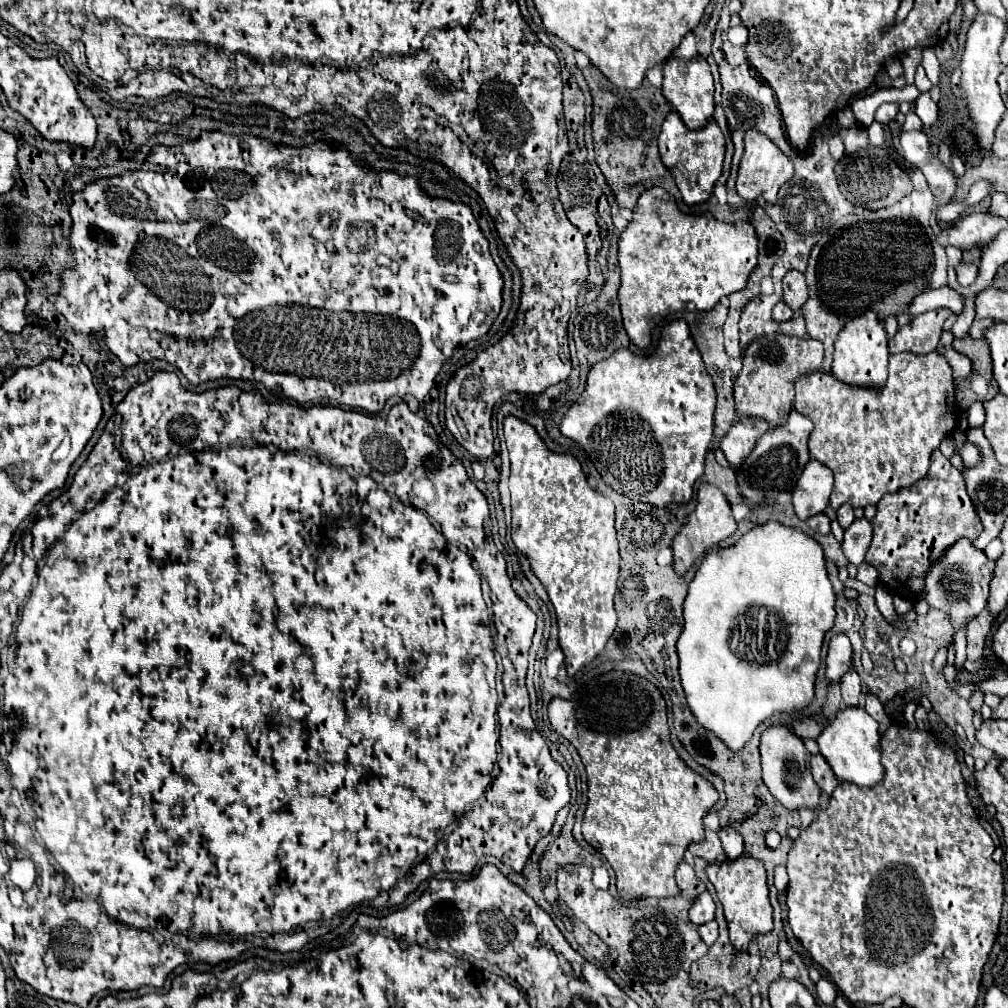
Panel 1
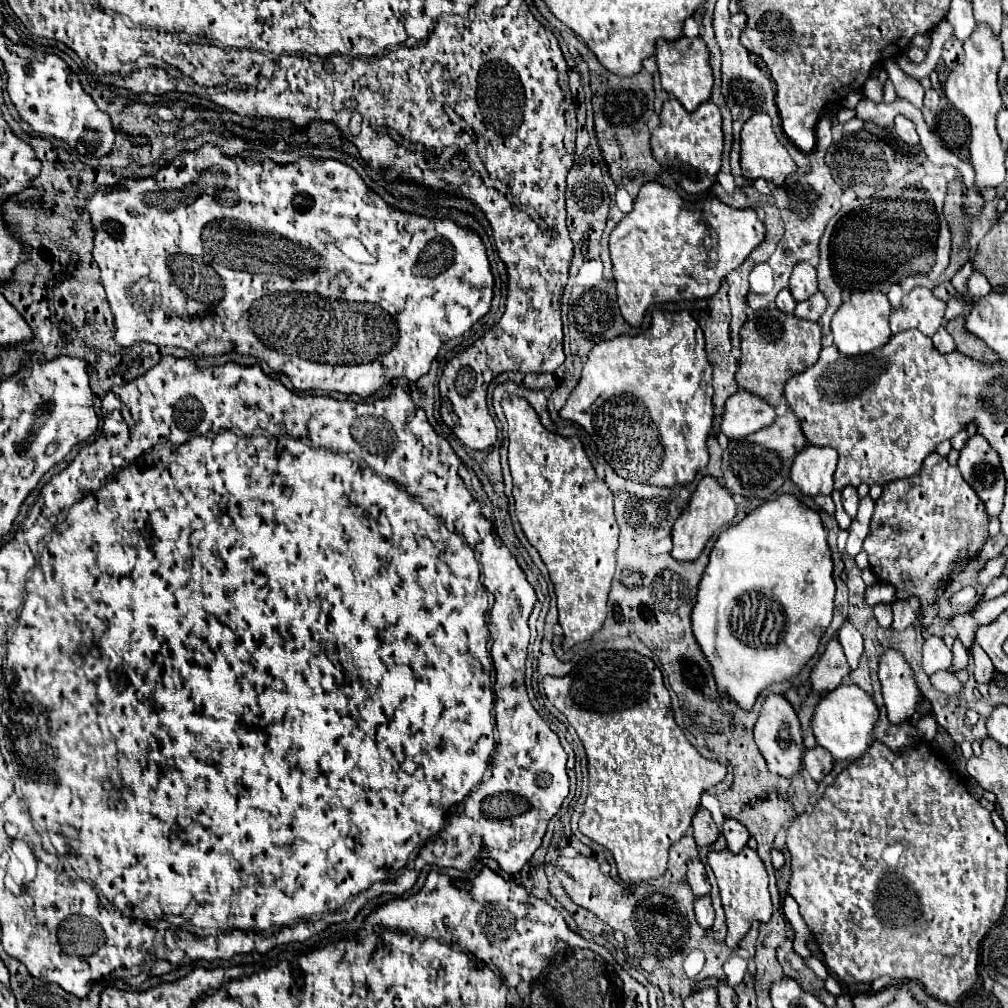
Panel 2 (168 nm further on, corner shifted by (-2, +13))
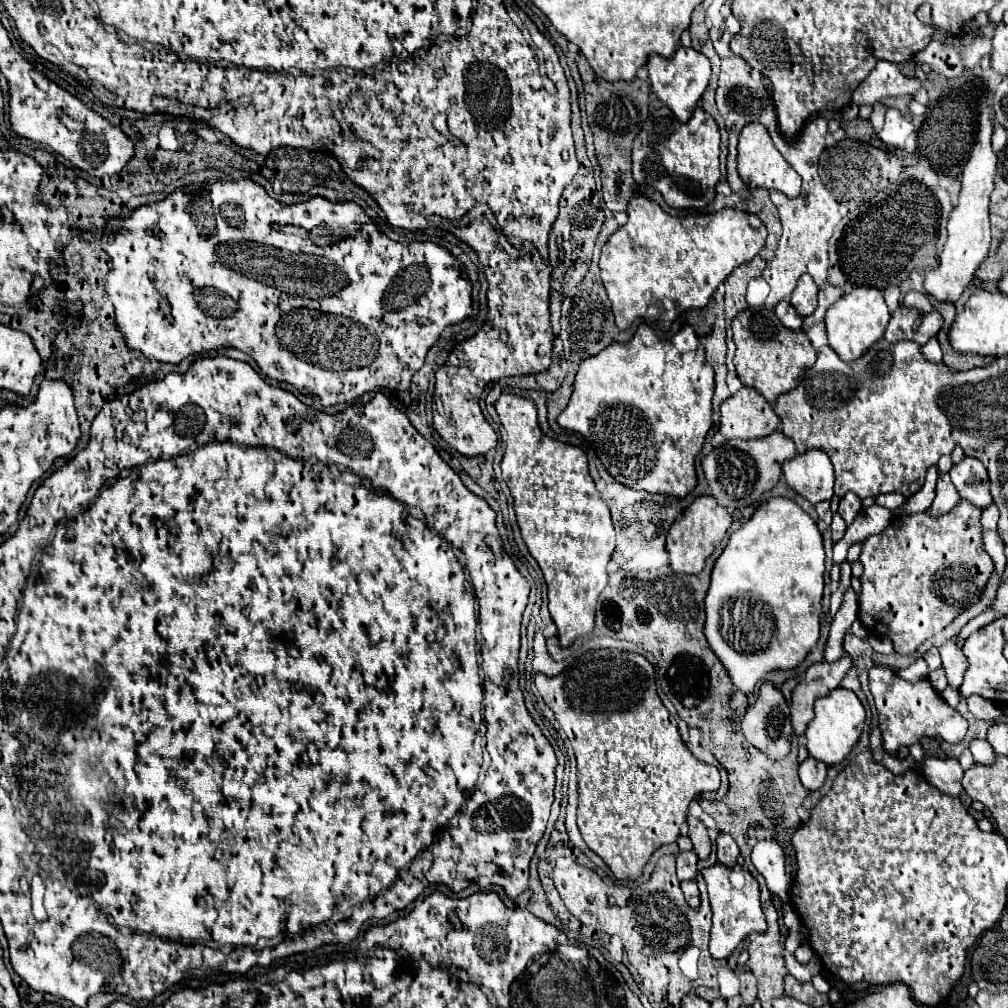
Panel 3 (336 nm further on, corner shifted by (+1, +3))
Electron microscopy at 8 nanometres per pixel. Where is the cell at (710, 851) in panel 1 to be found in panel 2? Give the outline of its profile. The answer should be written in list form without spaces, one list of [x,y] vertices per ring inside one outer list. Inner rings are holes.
[[[699,809],[697,815],[693,817],[693,837],[697,841],[697,845],[707,845],[711,847],[717,837],[721,835],[721,829],[715,825],[715,821],[711,819],[711,813],[707,809]]]

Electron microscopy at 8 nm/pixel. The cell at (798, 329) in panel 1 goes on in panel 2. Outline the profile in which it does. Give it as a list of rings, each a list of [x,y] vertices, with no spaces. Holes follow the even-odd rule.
[[[815,293],[815,295],[813,295],[813,297],[809,297],[807,301],[797,303],[797,307],[795,307],[793,315],[795,315],[795,317],[799,317],[799,319],[819,321],[819,319],[821,319],[821,315],[823,315],[823,311],[825,311],[825,307],[827,307],[825,297],[823,297],[821,293]]]

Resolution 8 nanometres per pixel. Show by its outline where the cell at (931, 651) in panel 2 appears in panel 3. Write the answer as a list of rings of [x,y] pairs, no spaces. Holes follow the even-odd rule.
[[[916,659],[910,667],[898,671],[898,675],[900,675],[902,679],[908,679],[908,681],[920,681],[920,679],[926,679],[926,677],[928,677],[926,661],[924,661],[924,659]]]

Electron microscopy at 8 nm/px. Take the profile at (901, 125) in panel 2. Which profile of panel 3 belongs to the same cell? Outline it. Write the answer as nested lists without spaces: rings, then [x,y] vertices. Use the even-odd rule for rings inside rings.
[[[888,107],[886,109],[886,121],[884,121],[884,127],[882,131],[878,133],[880,141],[884,145],[892,145],[892,147],[904,147],[904,141],[908,139],[908,135],[914,133],[914,125],[910,121],[904,119],[904,115],[894,109],[894,107]]]

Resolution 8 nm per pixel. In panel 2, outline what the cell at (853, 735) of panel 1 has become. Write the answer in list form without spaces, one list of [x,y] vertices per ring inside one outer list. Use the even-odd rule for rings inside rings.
[[[839,685],[835,691],[823,695],[813,715],[813,733],[817,745],[825,747],[835,761],[855,761],[869,751],[873,743],[873,729],[879,719],[879,711],[873,697],[867,695],[857,685]]]

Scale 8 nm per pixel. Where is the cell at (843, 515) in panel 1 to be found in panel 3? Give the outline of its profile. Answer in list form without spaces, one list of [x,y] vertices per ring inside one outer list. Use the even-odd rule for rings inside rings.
[[[848,493],[846,497],[840,499],[840,507],[838,507],[838,513],[842,515],[842,519],[846,521],[846,525],[852,525],[854,517],[862,511],[862,499],[854,493]]]

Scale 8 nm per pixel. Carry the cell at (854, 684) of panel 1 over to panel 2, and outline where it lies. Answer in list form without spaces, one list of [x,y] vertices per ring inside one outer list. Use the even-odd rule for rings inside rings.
[[[845,623],[839,629],[839,641],[841,641],[841,647],[845,651],[849,667],[857,669],[861,653],[863,653],[863,637],[861,637],[861,633],[851,623]]]

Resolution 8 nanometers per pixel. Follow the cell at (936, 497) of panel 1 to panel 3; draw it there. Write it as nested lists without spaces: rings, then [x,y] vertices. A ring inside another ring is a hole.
[[[960,501],[950,513],[942,517],[930,517],[926,513],[894,517],[882,533],[870,535],[864,541],[860,561],[864,565],[864,573],[860,575],[862,589],[858,593],[858,619],[870,635],[890,637],[894,651],[900,655],[912,655],[918,645],[940,633],[962,611],[974,605],[980,599],[994,569],[994,563],[984,551],[982,543],[980,509],[968,501]]]

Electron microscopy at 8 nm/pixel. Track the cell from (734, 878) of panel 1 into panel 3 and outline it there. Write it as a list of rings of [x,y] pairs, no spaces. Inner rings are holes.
[[[714,865],[702,869],[702,877],[708,887],[708,899],[712,909],[712,931],[710,931],[710,953],[714,959],[726,959],[748,933],[766,931],[766,919],[760,909],[760,889],[758,881],[737,865],[728,869],[724,865]]]

